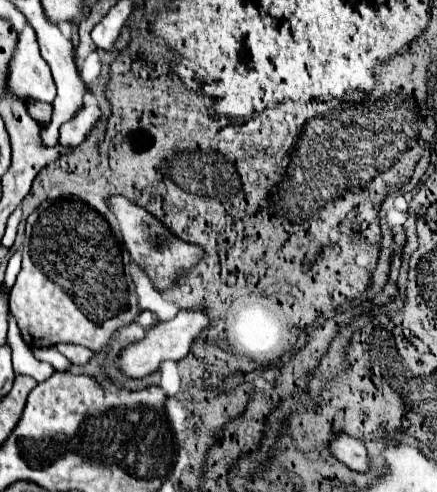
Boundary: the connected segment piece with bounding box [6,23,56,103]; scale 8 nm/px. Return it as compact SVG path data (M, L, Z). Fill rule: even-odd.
M26 23L24 33L18 37L18 47L8 65L8 89L14 97L24 103L36 99L44 103L52 103L56 97L56 87L50 77L48 63L44 63L42 55L36 47L36 35Z

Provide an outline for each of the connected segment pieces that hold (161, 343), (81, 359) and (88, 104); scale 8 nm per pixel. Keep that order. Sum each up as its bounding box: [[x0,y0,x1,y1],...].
[[116,307,208,379],[56,343,94,365],[58,101,100,147]]

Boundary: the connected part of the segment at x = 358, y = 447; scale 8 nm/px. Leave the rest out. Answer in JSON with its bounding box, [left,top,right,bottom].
[328,433,368,471]

